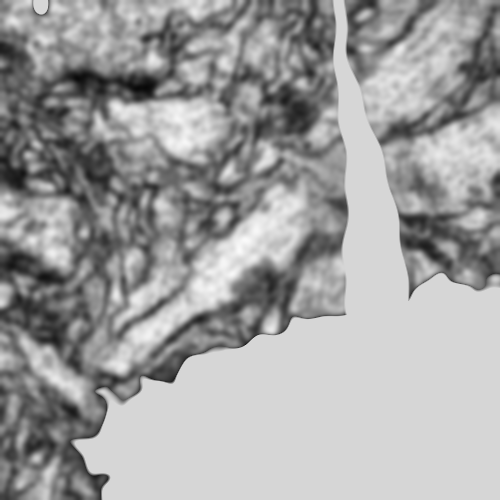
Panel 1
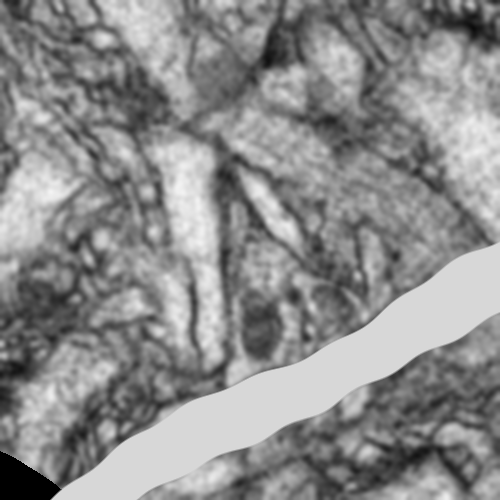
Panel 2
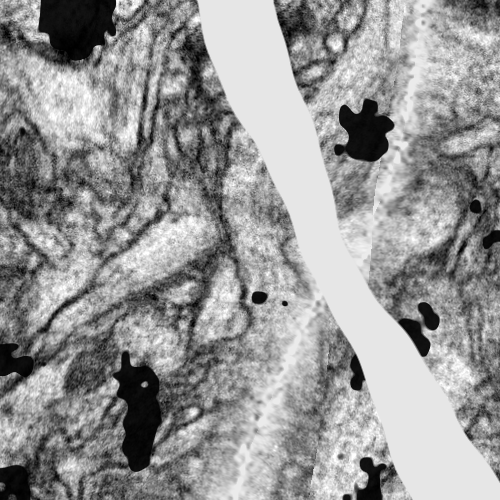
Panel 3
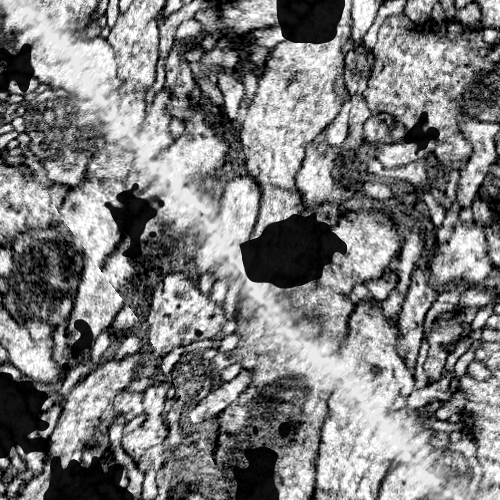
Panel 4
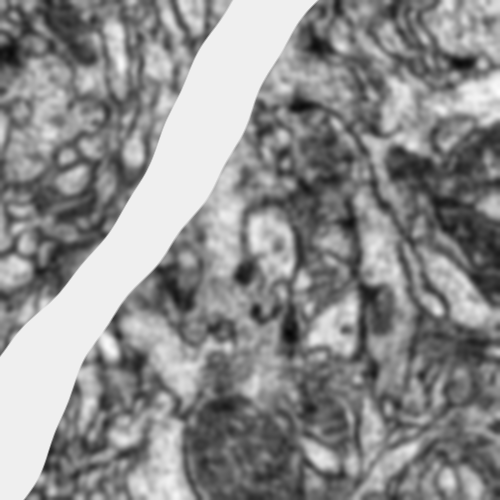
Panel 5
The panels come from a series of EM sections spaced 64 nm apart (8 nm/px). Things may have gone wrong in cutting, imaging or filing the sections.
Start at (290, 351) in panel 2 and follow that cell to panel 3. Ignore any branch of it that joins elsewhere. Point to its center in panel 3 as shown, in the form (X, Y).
(74, 413)

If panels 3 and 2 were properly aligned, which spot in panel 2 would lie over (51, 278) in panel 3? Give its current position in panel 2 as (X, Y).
(161, 325)

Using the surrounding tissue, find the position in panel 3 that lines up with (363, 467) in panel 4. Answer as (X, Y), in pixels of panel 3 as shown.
(336, 487)

